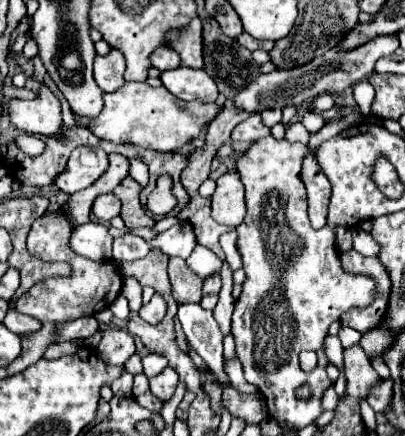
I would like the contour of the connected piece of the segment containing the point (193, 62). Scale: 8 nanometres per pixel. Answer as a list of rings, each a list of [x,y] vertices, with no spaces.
[[[200,17],[192,19],[188,29],[180,29],[180,33],[168,33],[170,47],[178,51],[182,65],[192,69],[202,69],[202,21]]]

